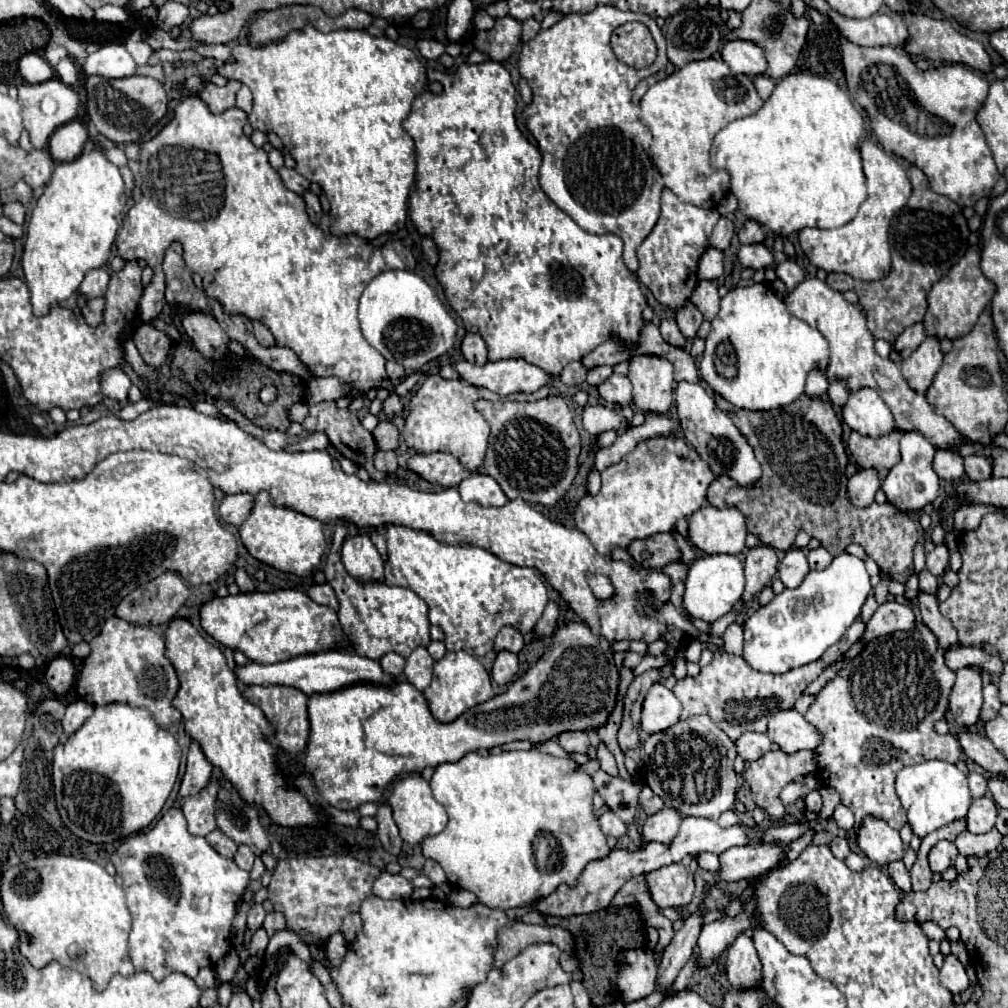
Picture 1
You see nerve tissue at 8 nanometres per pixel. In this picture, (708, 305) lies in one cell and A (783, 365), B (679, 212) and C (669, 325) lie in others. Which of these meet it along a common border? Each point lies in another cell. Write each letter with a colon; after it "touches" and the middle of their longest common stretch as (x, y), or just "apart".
A: touches (718, 310)
B: touches (693, 290)
C: apart

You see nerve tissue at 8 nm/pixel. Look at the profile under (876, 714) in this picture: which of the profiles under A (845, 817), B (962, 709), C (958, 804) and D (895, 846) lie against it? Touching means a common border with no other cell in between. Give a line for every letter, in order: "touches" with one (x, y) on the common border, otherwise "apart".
A: touches (851, 813)
B: touches (951, 690)
C: touches (913, 764)
D: touches (879, 819)

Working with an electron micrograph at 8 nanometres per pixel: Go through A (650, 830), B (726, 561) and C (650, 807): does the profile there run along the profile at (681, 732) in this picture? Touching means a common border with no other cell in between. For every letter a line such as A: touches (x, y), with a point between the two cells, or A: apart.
A: touches (675, 809)
B: apart
C: touches (655, 793)

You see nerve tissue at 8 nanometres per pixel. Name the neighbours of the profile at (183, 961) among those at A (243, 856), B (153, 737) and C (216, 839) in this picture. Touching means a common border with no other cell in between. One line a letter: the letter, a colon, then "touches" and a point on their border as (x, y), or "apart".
A: touches (239, 866)
B: touches (127, 836)
C: touches (217, 851)

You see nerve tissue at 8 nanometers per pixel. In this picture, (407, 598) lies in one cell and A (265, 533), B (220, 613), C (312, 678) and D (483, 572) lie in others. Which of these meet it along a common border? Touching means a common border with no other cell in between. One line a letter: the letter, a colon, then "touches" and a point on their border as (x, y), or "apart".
A: touches (326, 551)
B: touches (342, 629)
C: touches (367, 657)
D: touches (413, 593)

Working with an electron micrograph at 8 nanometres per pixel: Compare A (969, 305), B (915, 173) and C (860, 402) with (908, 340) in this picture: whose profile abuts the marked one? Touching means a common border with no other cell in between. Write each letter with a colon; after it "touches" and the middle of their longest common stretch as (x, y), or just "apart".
A: touches (926, 327)
B: touches (905, 328)
C: apart

